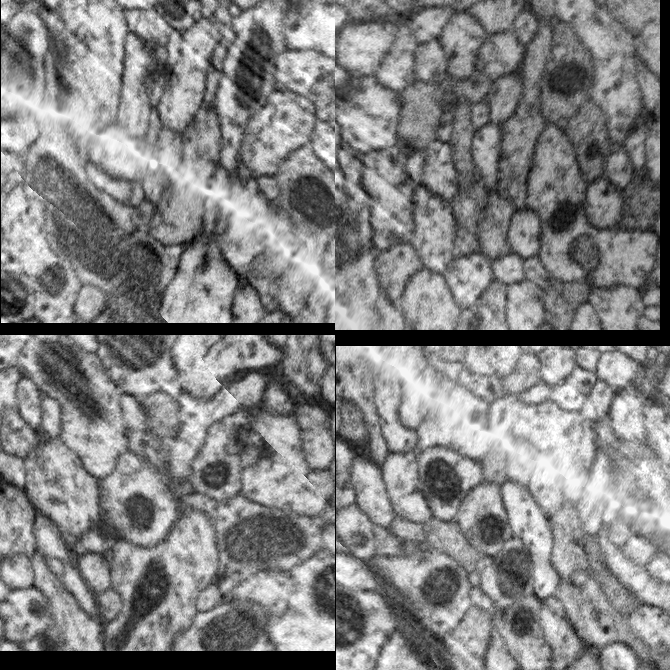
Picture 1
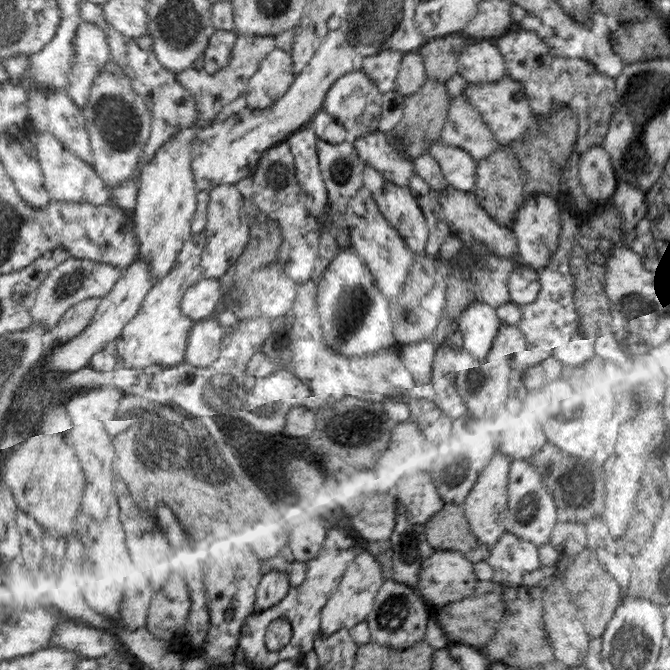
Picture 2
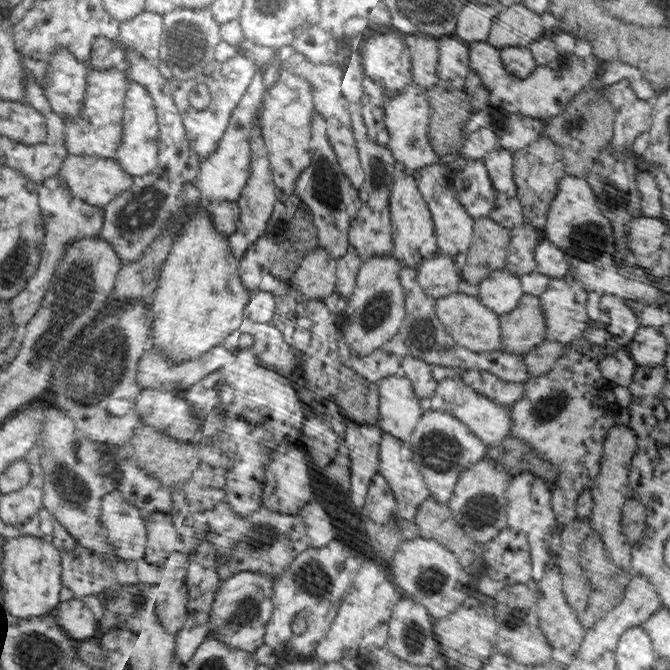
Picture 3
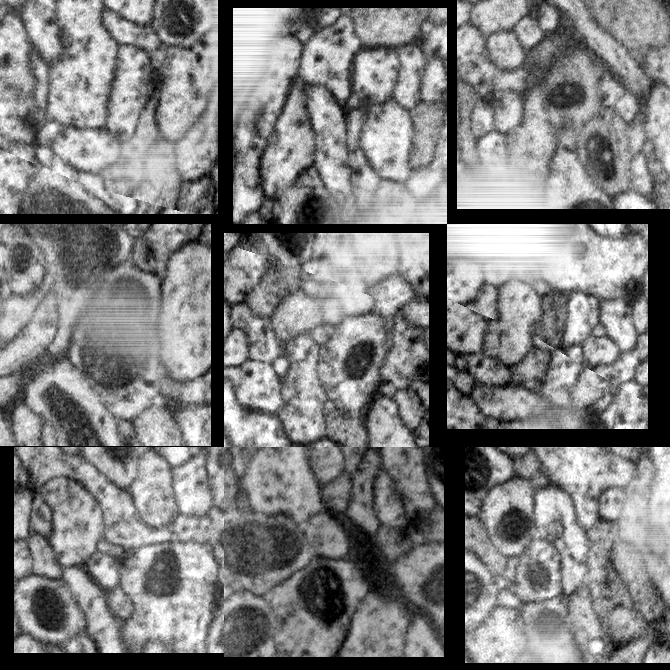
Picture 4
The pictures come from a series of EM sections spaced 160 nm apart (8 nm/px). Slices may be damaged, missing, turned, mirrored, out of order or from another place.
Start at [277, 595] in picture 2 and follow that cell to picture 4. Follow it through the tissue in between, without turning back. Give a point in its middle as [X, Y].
[237, 636]

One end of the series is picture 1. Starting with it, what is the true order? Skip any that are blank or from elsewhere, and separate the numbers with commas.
1, 4, 3, 2

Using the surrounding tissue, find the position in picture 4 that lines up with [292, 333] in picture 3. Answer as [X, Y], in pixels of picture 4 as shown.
[270, 373]

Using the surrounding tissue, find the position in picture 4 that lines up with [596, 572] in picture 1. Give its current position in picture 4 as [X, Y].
[635, 577]

